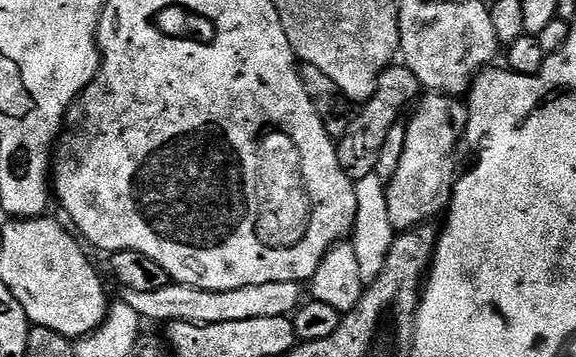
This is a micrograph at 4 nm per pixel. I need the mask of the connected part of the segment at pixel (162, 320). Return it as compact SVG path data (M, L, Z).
M168 281L165 289L156 289L154 293L133 293L123 291L122 302L129 305L139 315L140 320L152 319L155 323L166 325L185 321L197 325L221 325L221 321L249 321L253 317L291 317L304 302L304 284L289 281L273 281L265 285L245 285L228 291L206 291L190 287L184 283Z

